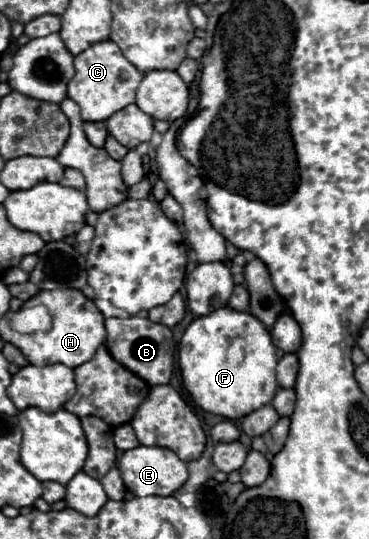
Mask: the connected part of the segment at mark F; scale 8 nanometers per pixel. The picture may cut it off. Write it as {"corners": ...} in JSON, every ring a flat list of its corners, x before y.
{"corners":[[228,306,196,318,186,328,178,344,178,362,182,382,194,402,202,410,228,420,238,420,252,410,270,404,278,390,274,374,276,348,268,330,252,314]]}

